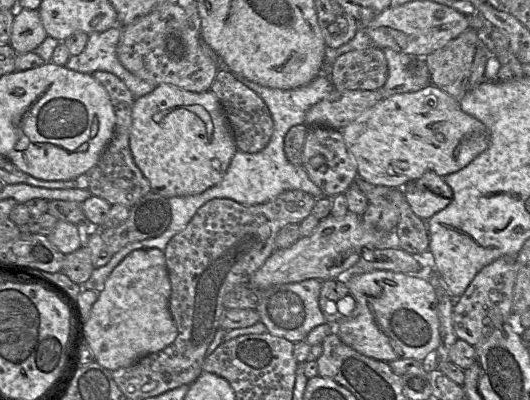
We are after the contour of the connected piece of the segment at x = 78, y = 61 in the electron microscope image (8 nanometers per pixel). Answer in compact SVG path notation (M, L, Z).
M119 25L104 32L90 34L85 49L80 54L71 56L65 67L85 74L110 72L121 79L137 99L150 93L157 85L134 76L122 66L117 57L120 36Z

